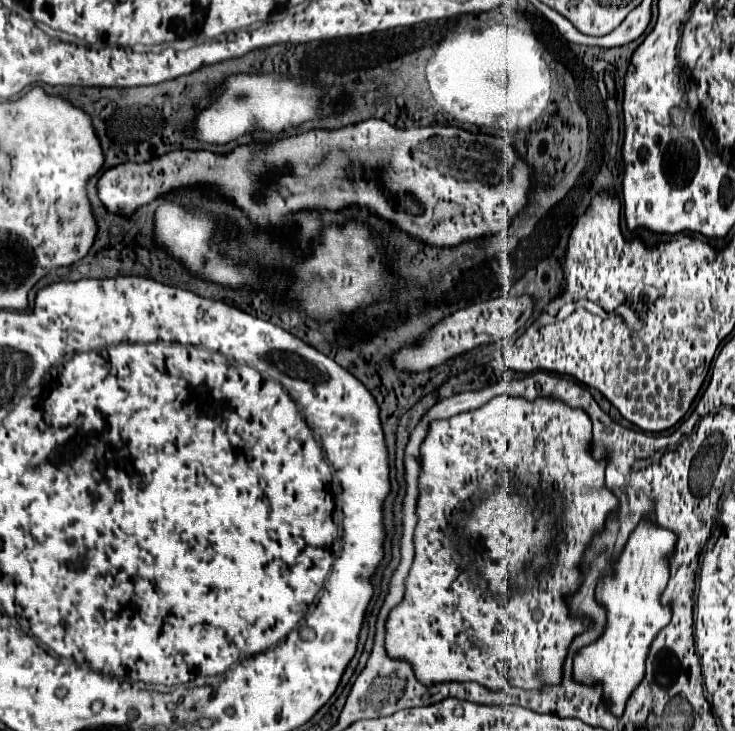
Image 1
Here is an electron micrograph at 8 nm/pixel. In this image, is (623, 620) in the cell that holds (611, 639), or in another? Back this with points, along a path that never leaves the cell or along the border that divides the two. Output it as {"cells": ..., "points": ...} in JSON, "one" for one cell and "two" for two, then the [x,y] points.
{"cells":"one","points":[[614,628]]}

